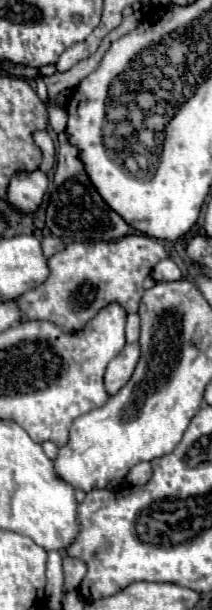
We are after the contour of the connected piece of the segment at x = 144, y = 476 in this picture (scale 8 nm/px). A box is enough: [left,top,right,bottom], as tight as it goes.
[126,462,152,486]

